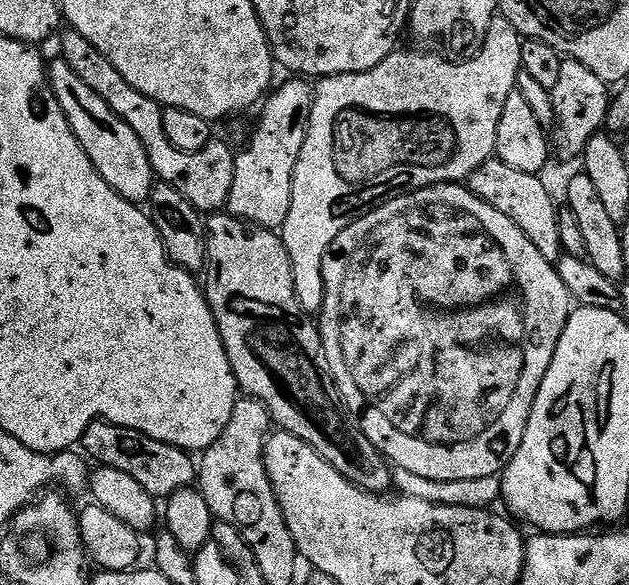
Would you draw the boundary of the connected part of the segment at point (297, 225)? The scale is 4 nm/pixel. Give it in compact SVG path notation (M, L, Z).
M496 16L490 22L486 38L482 41L480 49L473 56L470 56L475 56L475 58L467 57L465 60L451 60L441 53L438 53L439 55L425 54L422 50L402 50L403 48L398 48L380 64L376 64L376 68L372 68L368 72L363 74L337 74L331 78L321 79L313 87L314 103L310 113L310 122L306 125L304 148L300 148L300 156L296 160L294 179L292 180L292 204L288 208L288 216L284 220L284 224L280 228L280 237L288 252L288 260L292 260L292 280L296 288L296 300L300 300L300 304L306 309L307 314L317 315L324 304L324 272L322 271L324 256L328 252L332 240L336 240L336 236L340 236L340 232L344 232L347 219L395 194L428 188L445 182L465 183L472 176L472 172L476 172L476 168L480 168L480 164L484 164L490 158L495 157L496 132L500 128L500 116L504 112L504 104L508 101L508 96L518 85L518 73L523 70L523 41L524 39L519 34L518 29L507 18Z

